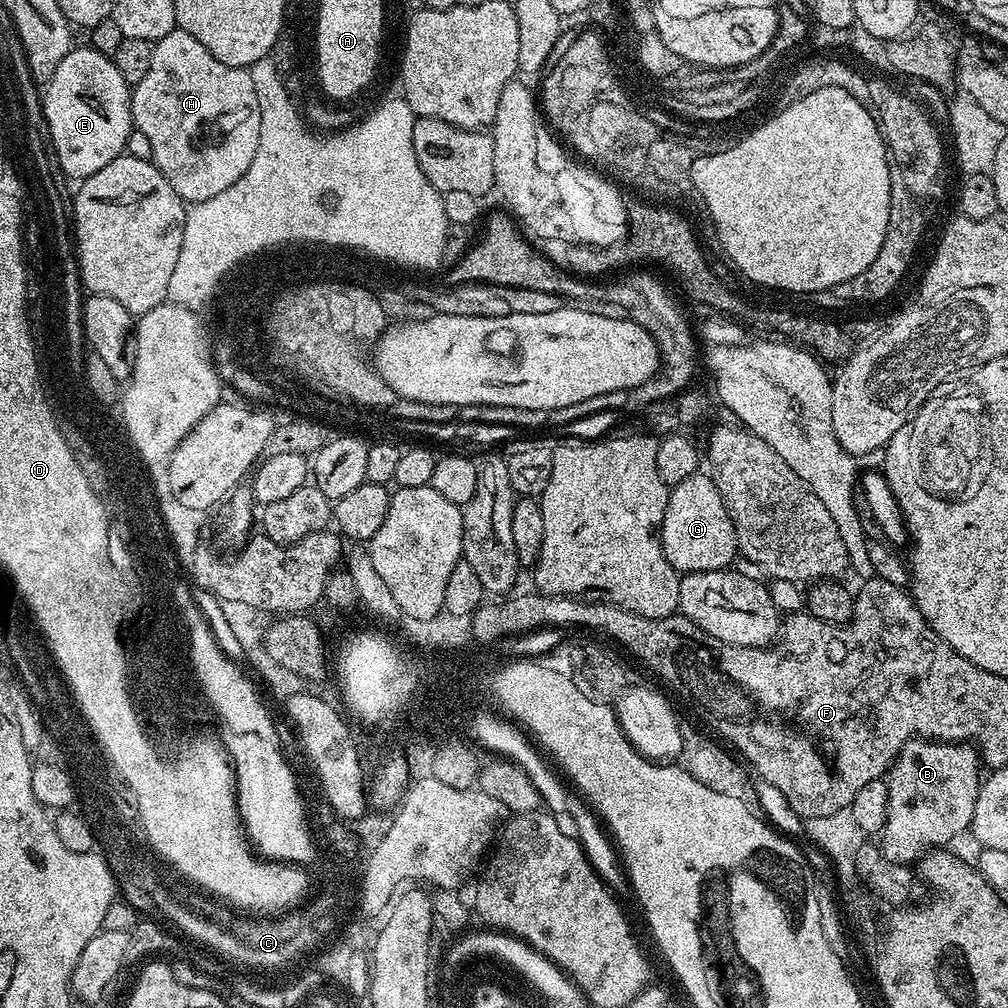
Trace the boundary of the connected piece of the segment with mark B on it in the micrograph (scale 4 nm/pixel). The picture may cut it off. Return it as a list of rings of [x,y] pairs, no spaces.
[[[909,740],[901,748],[896,761],[888,769],[888,820],[884,823],[882,851],[888,860],[905,866],[919,861],[922,850],[929,846],[948,846],[952,832],[967,833],[972,827],[974,802],[980,793],[982,783],[982,761],[971,744],[945,744],[935,740]]]

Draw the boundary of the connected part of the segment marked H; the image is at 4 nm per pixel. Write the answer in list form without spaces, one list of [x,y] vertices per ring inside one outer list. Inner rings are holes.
[[[175,27],[170,34],[166,34],[166,38],[153,43],[150,70],[147,71],[146,76],[140,82],[134,85],[131,93],[132,122],[134,128],[141,131],[142,134],[146,134],[147,141],[150,142],[152,163],[164,175],[166,182],[170,182],[170,186],[174,186],[176,193],[189,205],[206,202],[206,198],[214,198],[214,194],[222,194],[222,190],[234,186],[234,182],[238,182],[238,178],[242,178],[242,174],[246,174],[246,170],[250,170],[250,162],[254,162],[254,154],[258,154],[262,114],[258,110],[258,94],[254,94],[254,82],[249,69],[226,66],[226,62],[218,62],[218,58],[214,58],[214,54],[210,54],[210,50],[206,50],[206,46],[202,46],[202,42],[198,42],[198,38],[190,38],[190,34],[186,34],[180,28]]]

